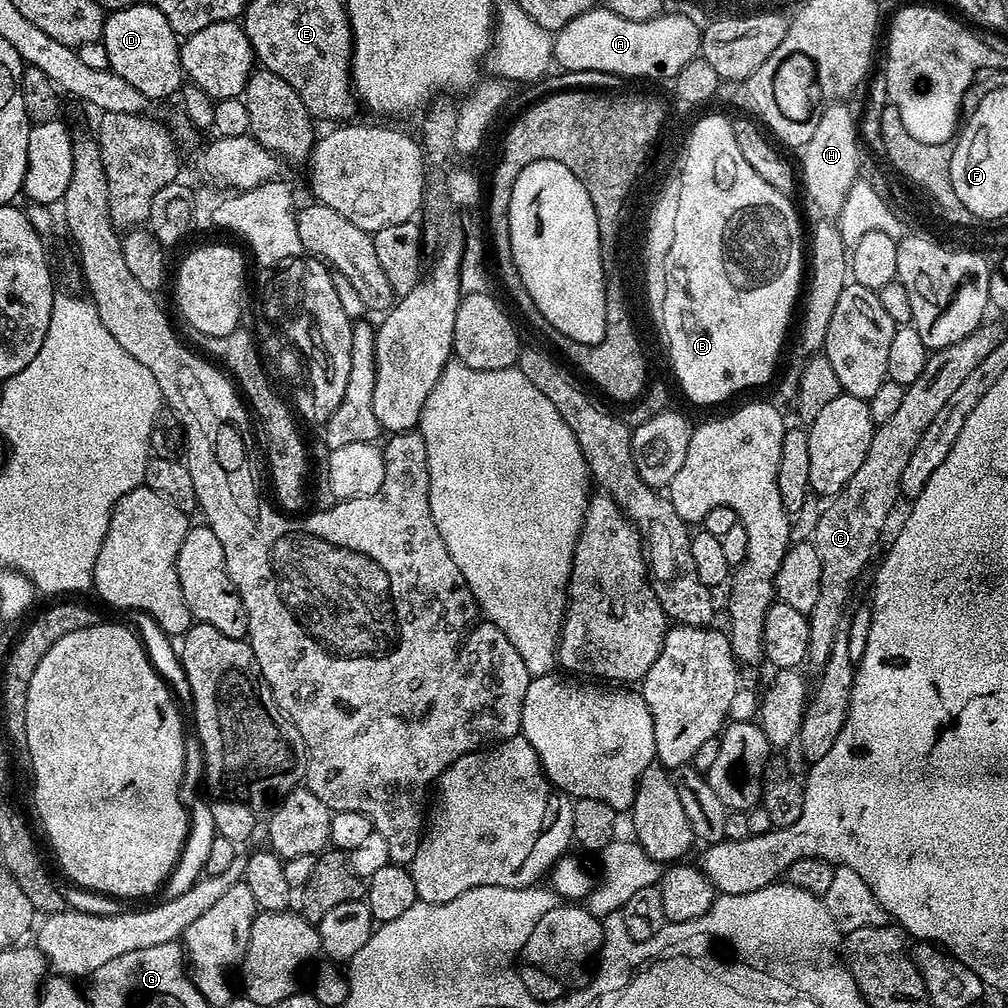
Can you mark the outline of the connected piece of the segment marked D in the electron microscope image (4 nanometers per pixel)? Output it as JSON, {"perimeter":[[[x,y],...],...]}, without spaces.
{"perimeter":[[[138,2],[129,8],[118,8],[107,13],[104,21],[102,43],[106,46],[108,68],[118,78],[126,78],[130,86],[142,90],[149,101],[175,97],[182,87],[182,69],[180,67],[180,45],[166,14],[147,2]]]}

